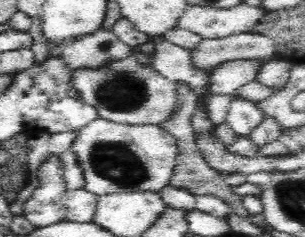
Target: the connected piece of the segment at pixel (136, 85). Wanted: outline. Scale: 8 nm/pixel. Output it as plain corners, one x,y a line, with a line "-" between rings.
134,56
109,58
96,66
74,69
72,84
76,96
97,111
98,118
127,125
157,125
174,106
175,82
160,74
154,65
142,64

